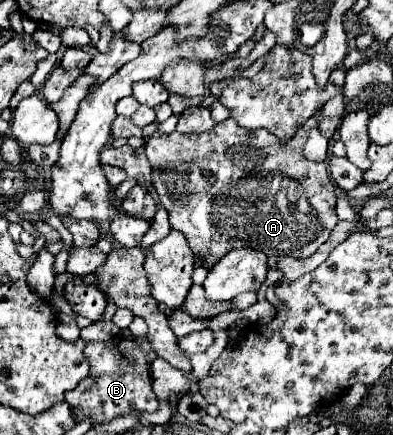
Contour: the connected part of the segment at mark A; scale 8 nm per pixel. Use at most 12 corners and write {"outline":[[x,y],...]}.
{"outline":[[343,93],[289,141],[231,117],[155,131],[171,227],[211,269],[233,247],[299,259],[339,221],[327,161]]}

